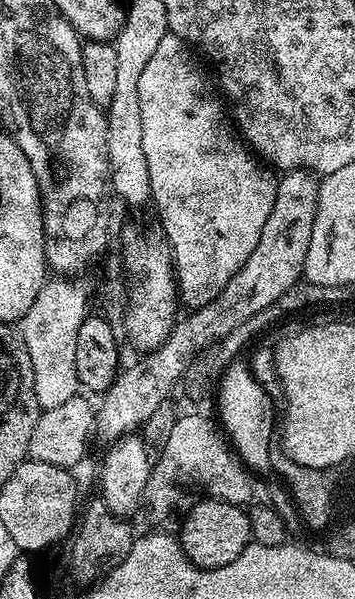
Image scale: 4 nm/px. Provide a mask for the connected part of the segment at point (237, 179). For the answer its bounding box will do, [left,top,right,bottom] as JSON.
[137,31,277,310]

